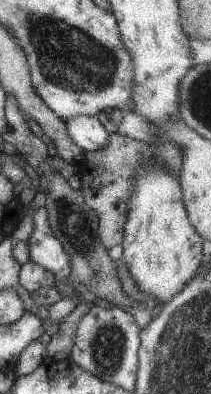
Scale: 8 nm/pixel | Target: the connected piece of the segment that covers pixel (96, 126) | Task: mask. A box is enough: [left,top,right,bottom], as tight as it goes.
[65,116,109,152]

